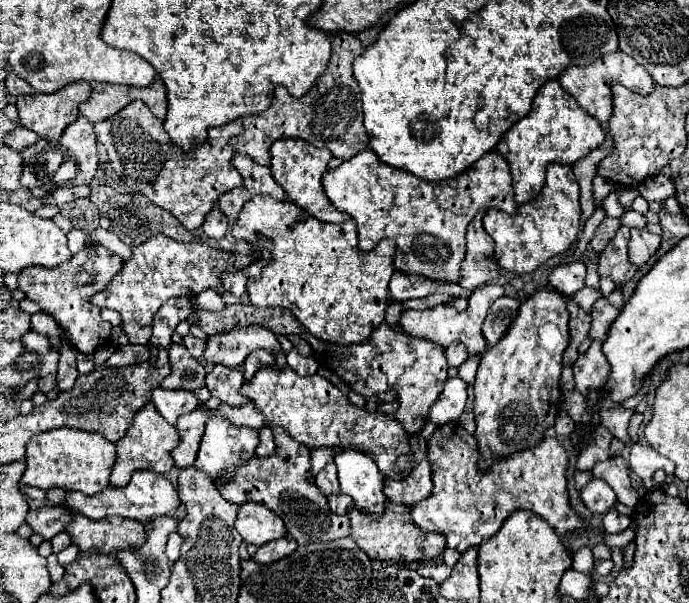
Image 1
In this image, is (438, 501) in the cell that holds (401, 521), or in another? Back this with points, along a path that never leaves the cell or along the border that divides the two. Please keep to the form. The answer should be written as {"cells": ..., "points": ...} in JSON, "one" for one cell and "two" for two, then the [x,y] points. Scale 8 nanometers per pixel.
{"cells":"two","points":[[410,507],[413,522],[417,524],[417,526],[421,528],[423,532],[438,532],[439,534],[445,536],[446,547]]}

